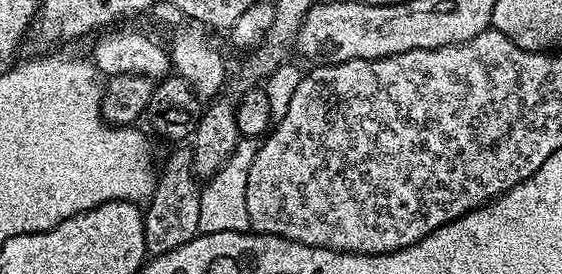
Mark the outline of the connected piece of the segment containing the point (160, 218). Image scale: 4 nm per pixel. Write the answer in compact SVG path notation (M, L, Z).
M189 148L174 150L177 151L170 156L165 171L162 174L160 171L153 194L148 198L143 210L145 249L153 256L175 252L175 248L183 248L183 244L196 238L199 233L200 194L203 186L193 172L193 152Z

